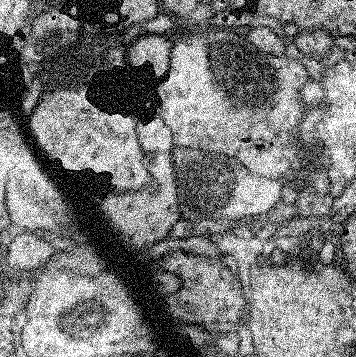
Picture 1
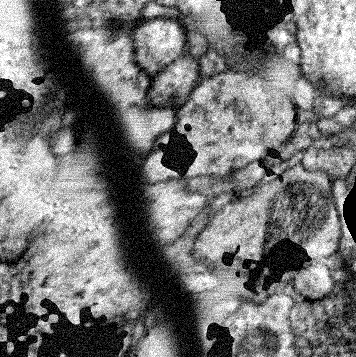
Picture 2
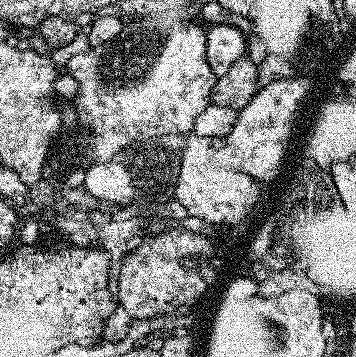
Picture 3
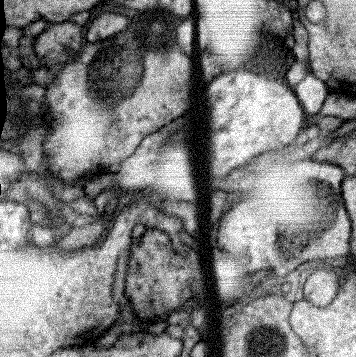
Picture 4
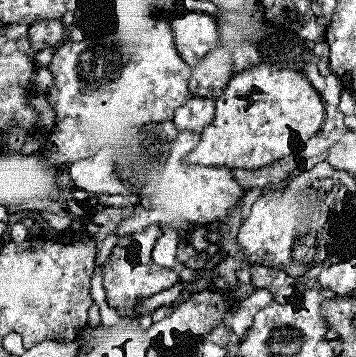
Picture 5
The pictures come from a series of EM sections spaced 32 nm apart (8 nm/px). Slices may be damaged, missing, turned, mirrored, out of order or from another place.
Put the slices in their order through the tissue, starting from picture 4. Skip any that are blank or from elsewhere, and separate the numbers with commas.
4, 2, 5, 1, 3

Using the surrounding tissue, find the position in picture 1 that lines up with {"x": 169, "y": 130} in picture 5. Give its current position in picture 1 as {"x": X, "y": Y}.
{"x": 174, "y": 153}

